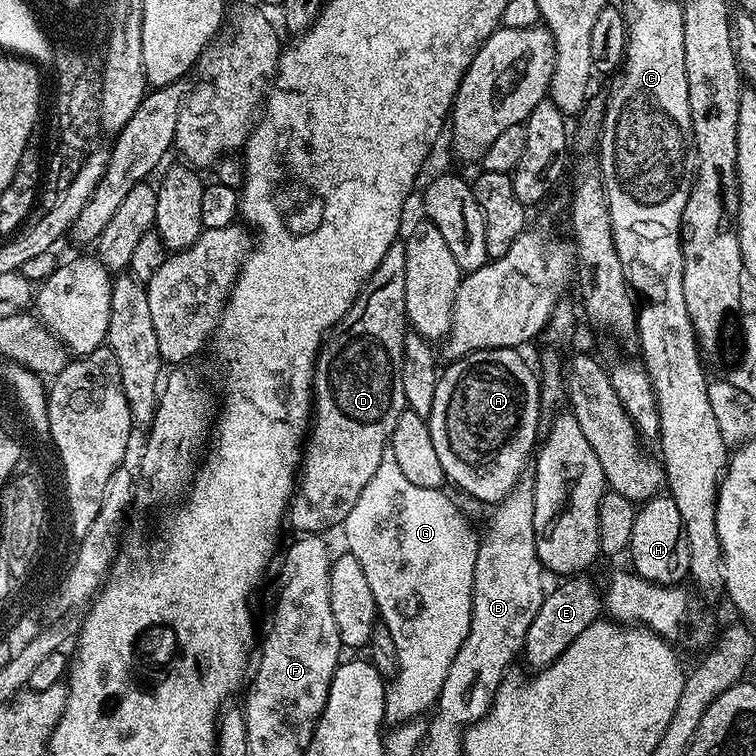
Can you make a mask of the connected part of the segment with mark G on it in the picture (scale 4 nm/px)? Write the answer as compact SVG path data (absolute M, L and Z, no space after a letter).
M386 454L342 525L347 551L362 562L379 619L389 628L390 638L397 647L397 676L384 693L383 716L388 726L415 721L420 718L416 716L427 713L435 705L442 694L442 682L446 682L446 674L450 674L450 662L454 662L454 654L462 650L462 642L466 642L470 630L478 536L468 529L446 493L438 488L413 486L402 475L402 470L398 470L398 462Z

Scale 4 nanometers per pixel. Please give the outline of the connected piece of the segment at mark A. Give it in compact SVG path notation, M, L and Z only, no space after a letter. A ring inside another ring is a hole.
M487 348L472 352L461 360L451 361L448 369L439 373L434 390L434 406L426 418L434 451L438 453L438 462L442 462L445 477L451 483L453 480L466 495L489 506L505 500L513 488L521 483L524 463L527 460L529 463L541 435L541 381L520 355L514 348Z

